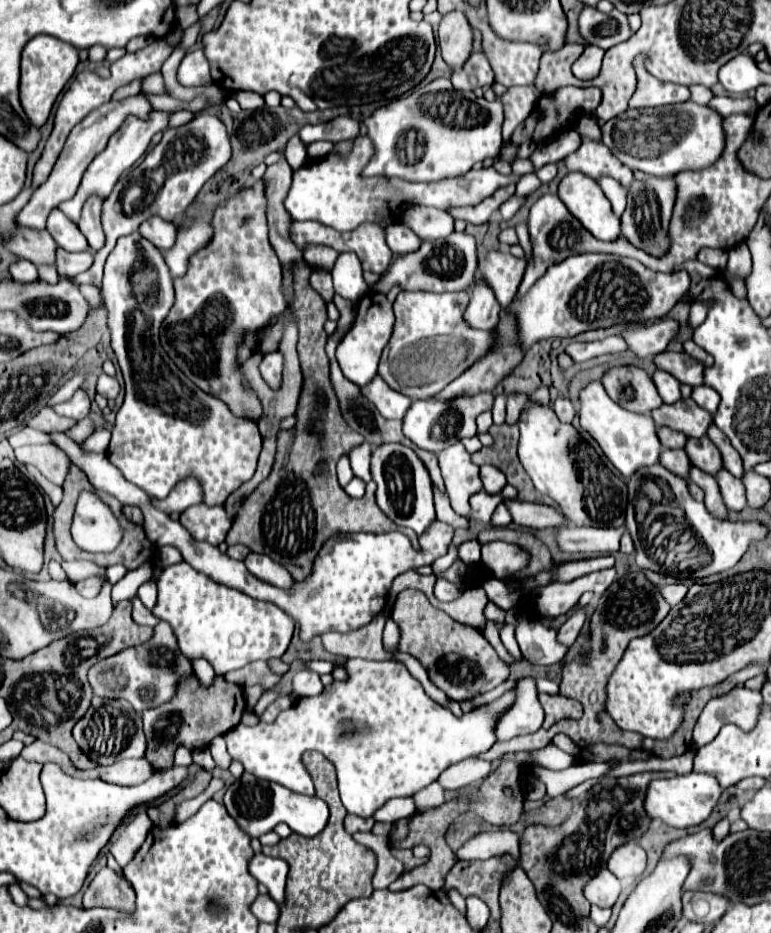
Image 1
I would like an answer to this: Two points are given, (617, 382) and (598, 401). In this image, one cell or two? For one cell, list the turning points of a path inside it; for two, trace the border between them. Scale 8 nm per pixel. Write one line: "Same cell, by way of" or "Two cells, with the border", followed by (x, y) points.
Two cells, with the border (601, 381), (610, 399), (621, 405), (624, 409), (639, 414), (651, 414)

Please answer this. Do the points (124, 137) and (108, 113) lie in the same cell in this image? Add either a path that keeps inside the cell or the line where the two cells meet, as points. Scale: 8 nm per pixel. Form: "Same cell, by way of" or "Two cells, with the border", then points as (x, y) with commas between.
Two cells, with the border (100, 151), (105, 149), (110, 137), (120, 128), (120, 125), (123, 125), (123, 122), (129, 116), (141, 117), (141, 120), (146, 120)

